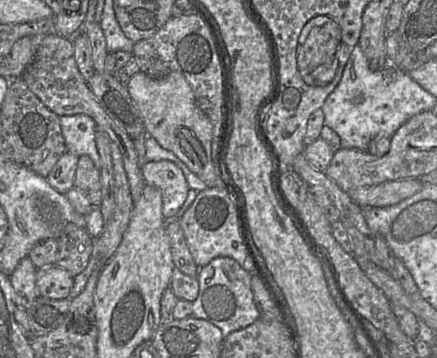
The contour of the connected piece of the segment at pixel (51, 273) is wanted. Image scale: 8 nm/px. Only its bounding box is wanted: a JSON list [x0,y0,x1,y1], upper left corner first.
[36,265,74,300]

